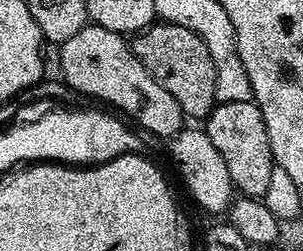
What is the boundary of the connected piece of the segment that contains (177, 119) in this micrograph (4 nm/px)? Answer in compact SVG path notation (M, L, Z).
M89 24L81 28L77 36L69 36L69 40L62 42L58 50L59 66L63 69L62 80L84 99L96 98L99 101L96 103L116 106L111 108L130 119L140 131L148 130L164 140L176 137L184 129L185 115L181 104L177 104L177 100L173 100L173 96L169 96L169 92L165 92L165 88L161 88L149 72L145 72L145 64L137 60L130 41L124 35Z

